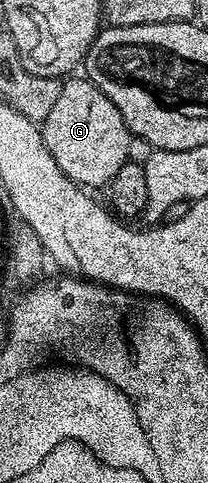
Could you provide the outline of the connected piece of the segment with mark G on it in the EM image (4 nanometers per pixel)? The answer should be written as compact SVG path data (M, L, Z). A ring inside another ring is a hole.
M86 77L70 79L68 78L63 83L61 94L57 96L57 102L49 112L49 117L43 119L41 124L43 140L53 161L57 161L59 168L73 182L84 189L95 189L91 187L99 187L102 183L103 186L110 184L113 173L117 173L117 169L121 169L121 165L128 163L130 155L127 154L131 151L133 136L125 125L121 113L117 113L117 105L113 105L113 101L109 101L109 97L105 97L105 93L101 93L101 89L97 89L95 83Z

